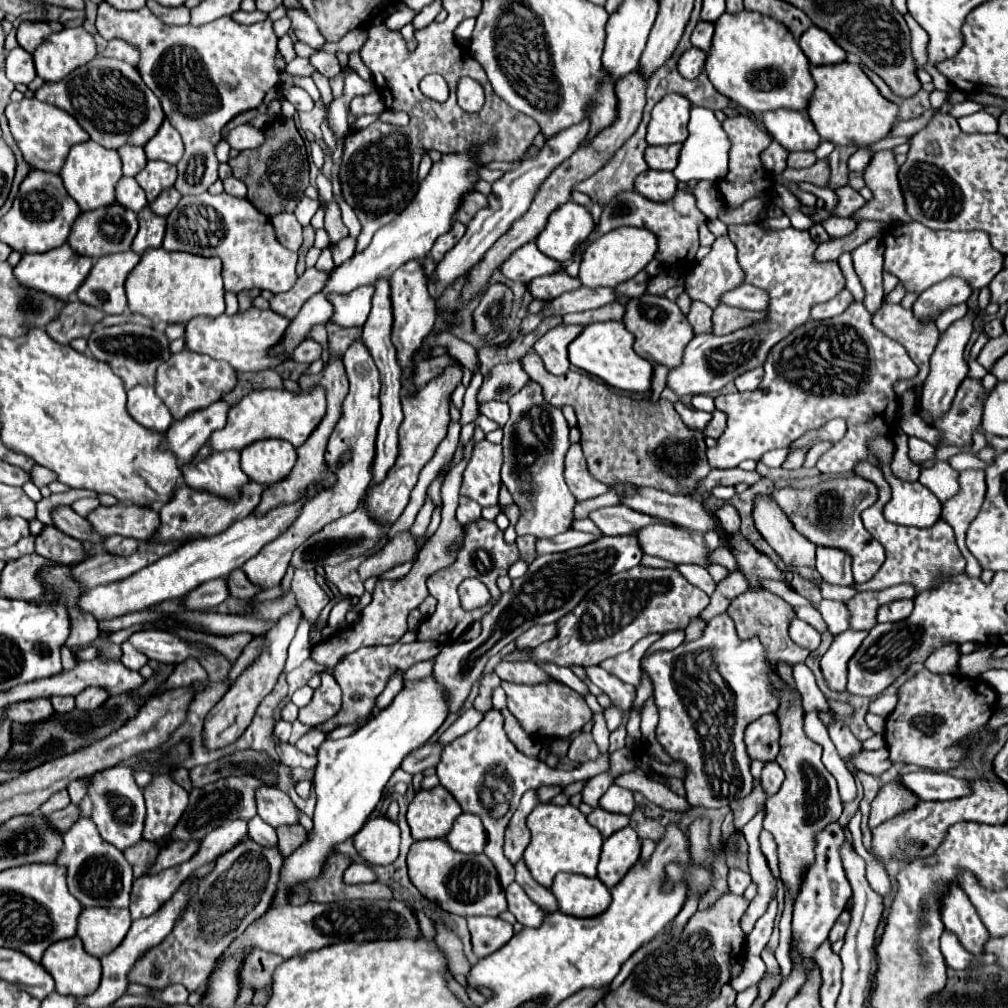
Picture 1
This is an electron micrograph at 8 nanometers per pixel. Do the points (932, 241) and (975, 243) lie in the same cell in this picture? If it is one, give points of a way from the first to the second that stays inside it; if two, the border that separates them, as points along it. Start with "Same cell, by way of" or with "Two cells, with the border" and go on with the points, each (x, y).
Same cell, by way of (954, 245), (970, 239)

